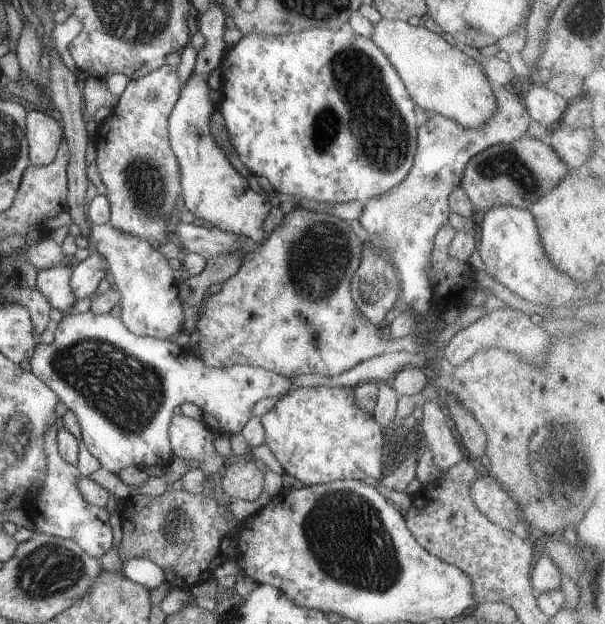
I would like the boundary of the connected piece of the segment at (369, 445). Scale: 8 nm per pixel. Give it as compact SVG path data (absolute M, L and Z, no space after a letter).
M312 386L307 388L294 388L287 391L274 405L274 407L268 413L261 417L262 425L265 429L265 444L273 451L276 459L281 463L281 466L285 469L285 472L296 479L299 479L305 486L313 486L316 484L327 484L335 482L336 480L362 480L366 477L372 477L372 479L382 479L387 474L389 464L385 462L385 455L392 443L390 443L386 434L380 424L374 419L373 413L361 410L356 403L355 389L353 387L344 386Z

